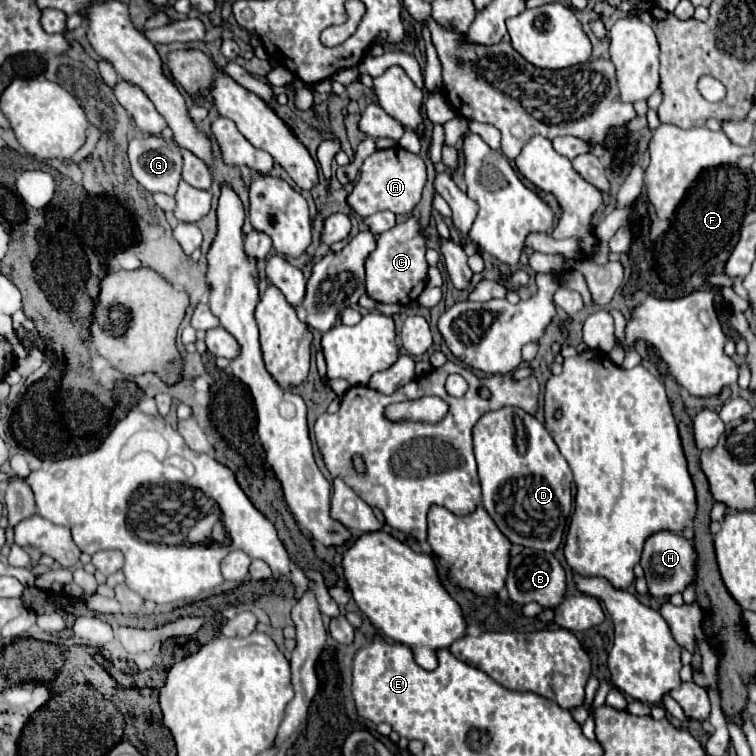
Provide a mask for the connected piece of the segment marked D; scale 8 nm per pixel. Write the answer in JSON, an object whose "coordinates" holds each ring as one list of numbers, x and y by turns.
{"coordinates":[[520,408,488,412,474,426,474,454,482,484,482,506,500,532,512,544,556,552,572,508,572,472,550,432]]}

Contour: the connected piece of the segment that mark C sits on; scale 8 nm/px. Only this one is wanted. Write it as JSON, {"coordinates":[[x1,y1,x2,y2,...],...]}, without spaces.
{"coordinates":[[408,218,402,224,396,224,392,230,386,230,376,238,376,250,366,258,366,294,382,304,408,304,414,302,420,292,426,286,426,268,428,262,424,258,426,254,426,240,418,230,416,218]]}

